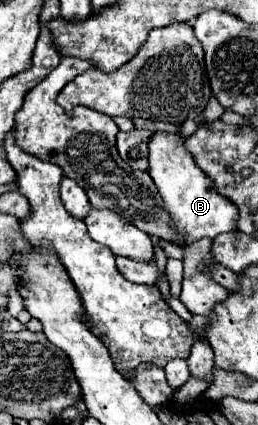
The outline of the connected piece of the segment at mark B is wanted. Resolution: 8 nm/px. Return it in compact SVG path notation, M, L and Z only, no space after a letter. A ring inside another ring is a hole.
M156 132L152 134L148 148L150 148L148 174L152 176L162 196L162 206L166 208L174 222L172 226L174 234L180 236L184 244L192 244L202 238L216 240L216 236L232 232L236 228L238 208L234 208L234 204L228 198L216 192L210 178L196 166L192 154L186 152L184 138L180 134Z

